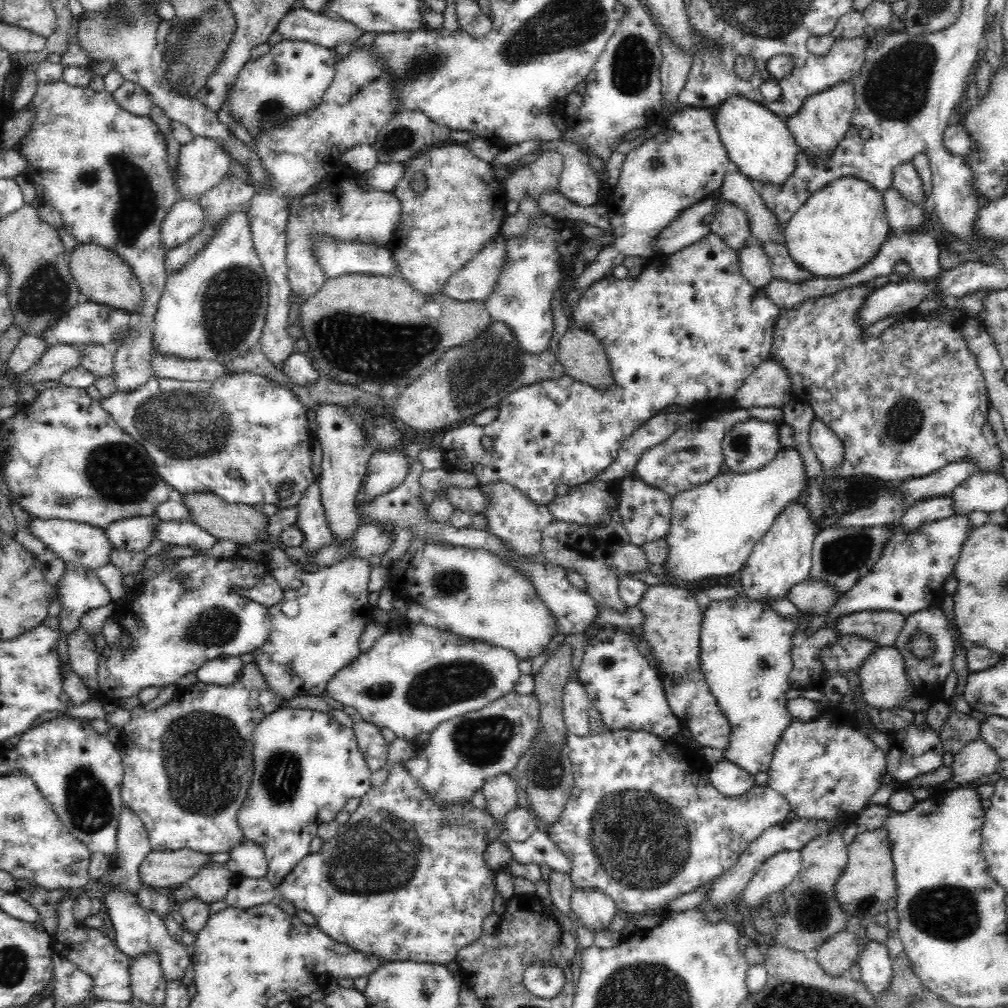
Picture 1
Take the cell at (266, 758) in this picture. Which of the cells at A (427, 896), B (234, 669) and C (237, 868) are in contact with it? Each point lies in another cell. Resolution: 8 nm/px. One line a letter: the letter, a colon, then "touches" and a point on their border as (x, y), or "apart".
A: touches (293, 868)
B: apart
C: touches (263, 851)

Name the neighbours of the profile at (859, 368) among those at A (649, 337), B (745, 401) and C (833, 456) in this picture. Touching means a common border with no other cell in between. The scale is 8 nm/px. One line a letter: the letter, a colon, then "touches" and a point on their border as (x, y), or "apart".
A: touches (773, 333)
B: touches (786, 374)
C: touches (836, 436)

